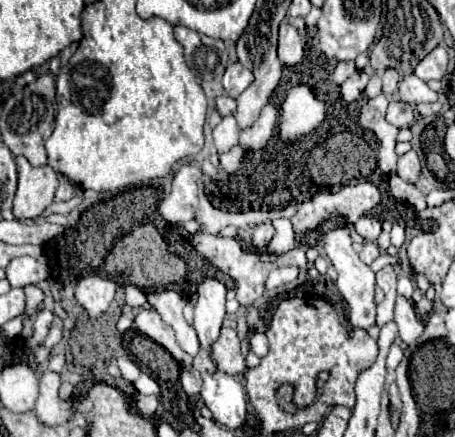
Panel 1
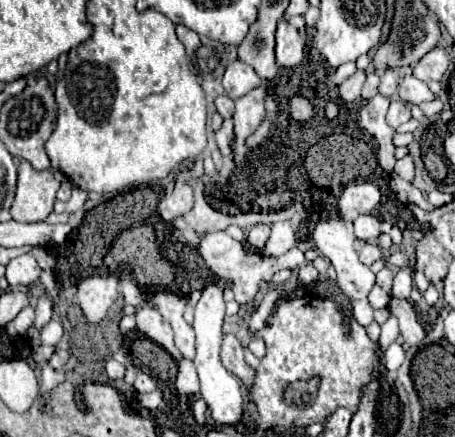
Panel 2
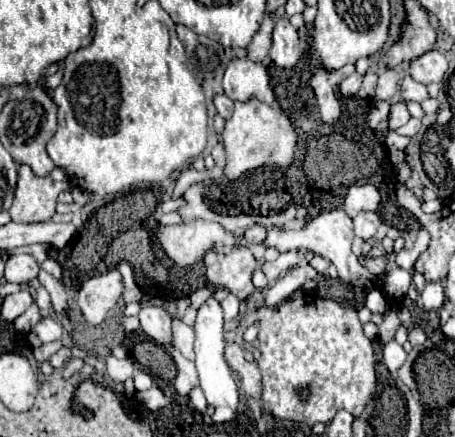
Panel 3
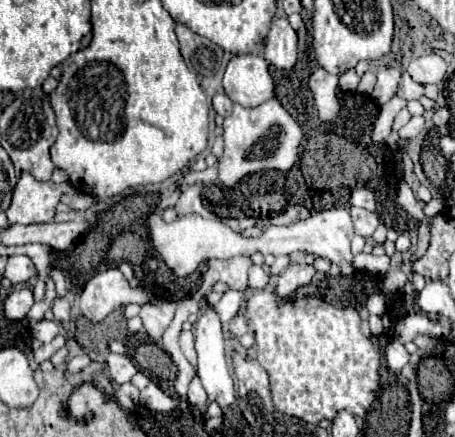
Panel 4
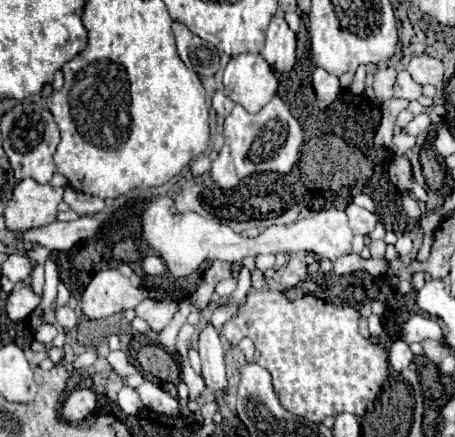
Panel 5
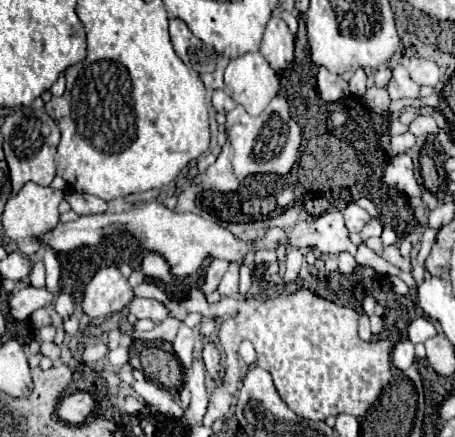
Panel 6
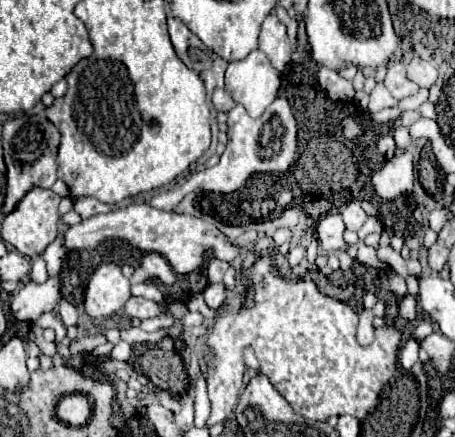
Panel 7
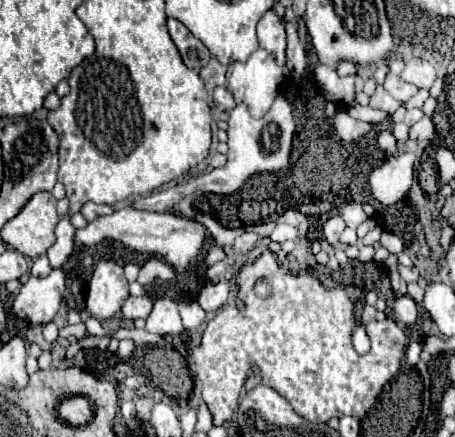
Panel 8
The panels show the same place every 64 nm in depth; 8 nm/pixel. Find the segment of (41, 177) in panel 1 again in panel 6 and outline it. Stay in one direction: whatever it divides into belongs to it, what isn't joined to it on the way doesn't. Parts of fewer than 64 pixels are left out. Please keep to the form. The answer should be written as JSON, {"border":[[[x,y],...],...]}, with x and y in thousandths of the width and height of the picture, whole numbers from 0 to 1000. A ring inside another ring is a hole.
{"border":[[[57,416],[35,444],[22,449],[22,458],[13,462],[13,481],[4,490],[4,517],[9,517],[9,535],[26,549],[40,554],[44,572],[62,586],[79,581],[88,549],[84,540],[114,526],[127,513],[127,467],[136,458],[136,439],[119,435],[110,426],[84,426],[75,416]]]}

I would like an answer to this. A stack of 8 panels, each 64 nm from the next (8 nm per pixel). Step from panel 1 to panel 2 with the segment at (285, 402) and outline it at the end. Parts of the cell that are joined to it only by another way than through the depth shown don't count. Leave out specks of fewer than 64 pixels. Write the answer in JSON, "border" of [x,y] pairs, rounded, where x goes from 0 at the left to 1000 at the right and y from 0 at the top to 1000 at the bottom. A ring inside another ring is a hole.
{"border":[[[699,865],[681,870],[681,874],[642,874],[624,888],[624,915],[633,924],[659,924],[659,906],[673,892],[699,892]]]}

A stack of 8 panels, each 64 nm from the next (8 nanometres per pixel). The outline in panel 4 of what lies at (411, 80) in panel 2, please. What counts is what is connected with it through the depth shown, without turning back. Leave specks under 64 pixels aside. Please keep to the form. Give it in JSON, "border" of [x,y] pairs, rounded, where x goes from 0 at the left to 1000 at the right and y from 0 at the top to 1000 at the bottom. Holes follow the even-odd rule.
{"border":[[[886,167],[877,188],[873,217],[895,231],[916,229],[932,217],[932,199],[905,188],[897,167]]]}

